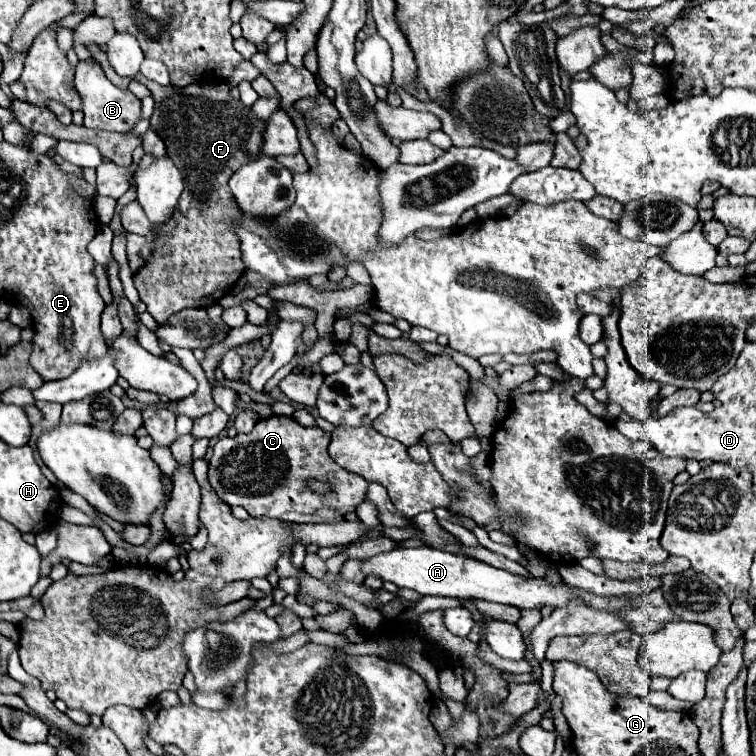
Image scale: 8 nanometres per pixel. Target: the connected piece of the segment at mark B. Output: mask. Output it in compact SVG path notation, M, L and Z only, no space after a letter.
M96 59L80 61L76 65L76 89L82 97L84 127L126 133L140 119L140 101L132 95L132 91L128 91L128 89L124 91L124 89L118 89L116 85L112 85Z

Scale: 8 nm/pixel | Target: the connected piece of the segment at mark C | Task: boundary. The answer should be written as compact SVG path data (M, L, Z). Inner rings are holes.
M266 417L260 419L250 433L238 433L234 439L224 437L214 445L214 455L210 459L210 485L228 505L244 507L250 517L274 517L290 523L329 523L342 521L346 513L356 511L364 501L368 481L356 473L350 473L336 465L328 455L330 435L320 427L302 427L292 417ZM306 479L332 481L332 493L318 495L306 487Z

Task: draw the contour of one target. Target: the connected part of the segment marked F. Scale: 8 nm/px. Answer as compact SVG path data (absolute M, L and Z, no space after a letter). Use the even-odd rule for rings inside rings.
M152 81L144 83L156 101L156 109L150 119L150 127L164 141L168 157L180 169L184 177L184 191L178 205L174 207L172 217L156 227L152 241L152 257L144 263L142 269L134 273L134 285L140 293L140 299L148 305L148 313L158 321L168 321L172 313L178 313L186 307L210 307L218 303L224 295L230 293L234 283L246 271L240 257L240 239L234 233L234 225L242 219L242 211L236 207L236 201L228 189L228 179L246 163L254 161L262 147L262 133L266 123L258 119L250 107L244 107L238 99L230 97L226 83L222 85L188 85L188 87L162 87Z

